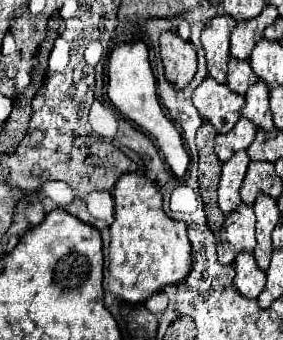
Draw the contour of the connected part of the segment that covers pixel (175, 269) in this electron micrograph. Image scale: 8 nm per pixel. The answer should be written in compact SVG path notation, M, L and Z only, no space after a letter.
M126 174L120 176L118 184L112 190L112 196L116 200L114 208L114 224L110 226L110 264L108 264L108 290L126 300L126 302L144 302L152 294L160 292L168 284L182 282L190 270L192 270L192 246L188 240L188 230L184 222L176 222L162 210L162 194L156 188L154 182L150 182L146 176L140 174Z

